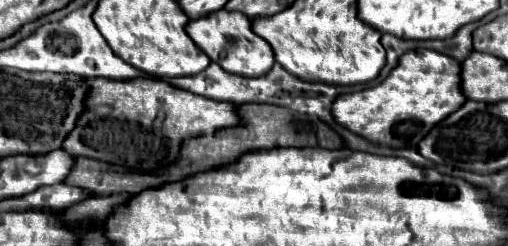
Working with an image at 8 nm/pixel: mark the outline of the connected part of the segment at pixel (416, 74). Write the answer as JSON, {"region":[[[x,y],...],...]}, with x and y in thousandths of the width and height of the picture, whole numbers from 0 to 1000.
{"region":[[[846,199],[803,207],[787,232],[783,272],[772,280],[772,297],[748,346],[689,386],[669,386],[654,427],[661,492],[732,581],[752,581],[764,598],[823,598],[823,581],[858,500],[906,443],[917,411],[906,297],[906,248],[882,224]]]}

